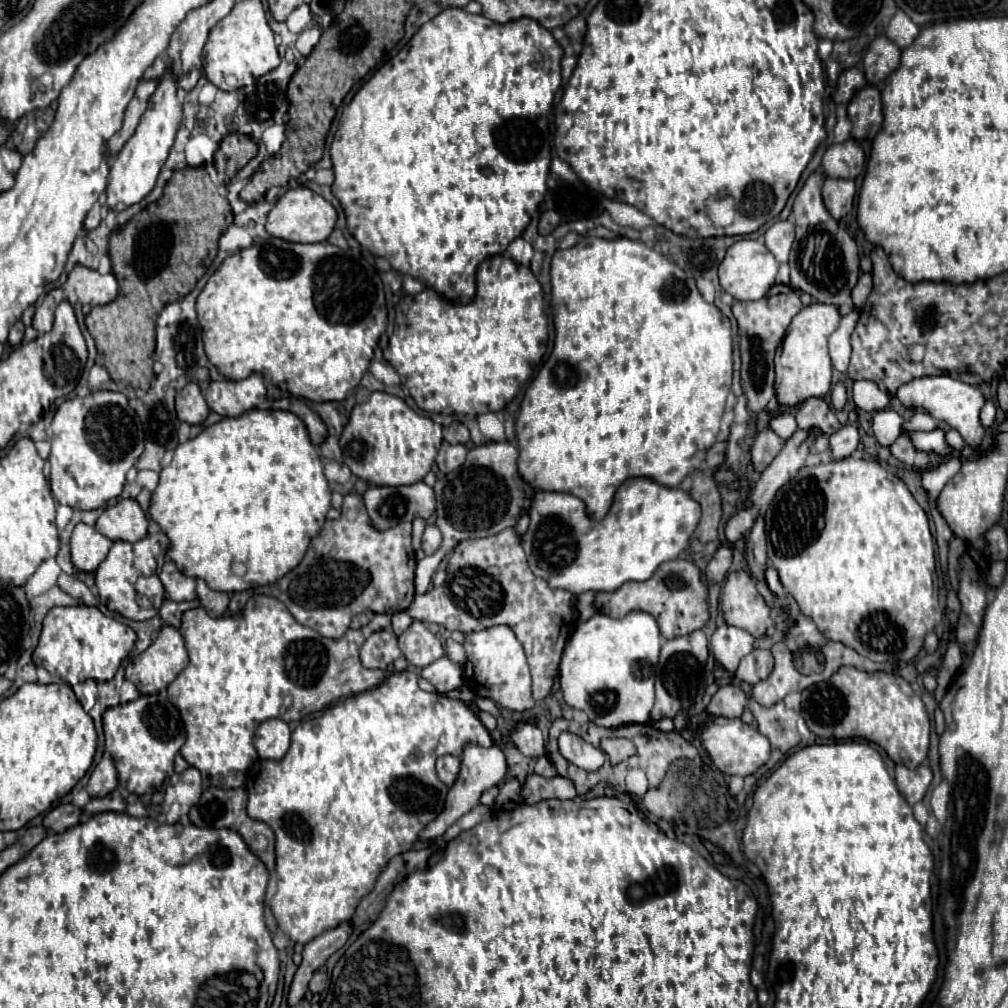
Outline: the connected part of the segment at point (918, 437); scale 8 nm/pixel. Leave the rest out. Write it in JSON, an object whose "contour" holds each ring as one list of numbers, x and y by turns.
{"contour":[[938,426,930,432,912,432,912,430,902,430,902,434,910,436,914,448,924,454,936,454,940,458,952,456,954,448,946,442,946,428]]}

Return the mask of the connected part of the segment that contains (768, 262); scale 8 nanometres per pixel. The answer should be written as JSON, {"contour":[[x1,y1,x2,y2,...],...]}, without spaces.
{"contour":[[750,238,734,242,728,248,728,252,726,252,726,256,718,268,722,290,732,294,736,300,762,298,768,292,768,288,774,284,776,272,778,272,778,260,772,256,772,252,768,252,766,244,760,240,750,240]]}

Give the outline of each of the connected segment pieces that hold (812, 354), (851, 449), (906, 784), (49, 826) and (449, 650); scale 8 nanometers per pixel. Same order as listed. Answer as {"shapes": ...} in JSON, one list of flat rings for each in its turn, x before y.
{"shapes":[[[812,302,812,304,804,306,792,318,788,334,774,358,776,394,778,394,782,406,796,406,798,402,802,402,806,398,824,396,830,392,832,362,830,362,830,354,828,354,828,338,838,328,840,318,842,318,840,310,834,304,820,304,820,302]],[[846,424,842,430,838,430,832,438,830,438,830,450,832,450,832,458,840,460,846,456,852,456,856,452,860,444,860,432,856,424]],[[896,766,896,784,902,796,910,806,920,802,932,782,932,770,928,766,918,766,916,770,908,770,906,766]],[[58,804,56,808,52,808,46,816,42,826,48,832,64,832,66,828,78,824,82,818,82,810,72,806,72,804]],[[452,638,446,640,446,656,456,662,456,664,464,664,466,662,466,654,464,654,464,646,454,642]]]}

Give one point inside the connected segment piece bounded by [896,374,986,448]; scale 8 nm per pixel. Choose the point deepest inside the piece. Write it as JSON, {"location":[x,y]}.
{"location":[954,402]}

